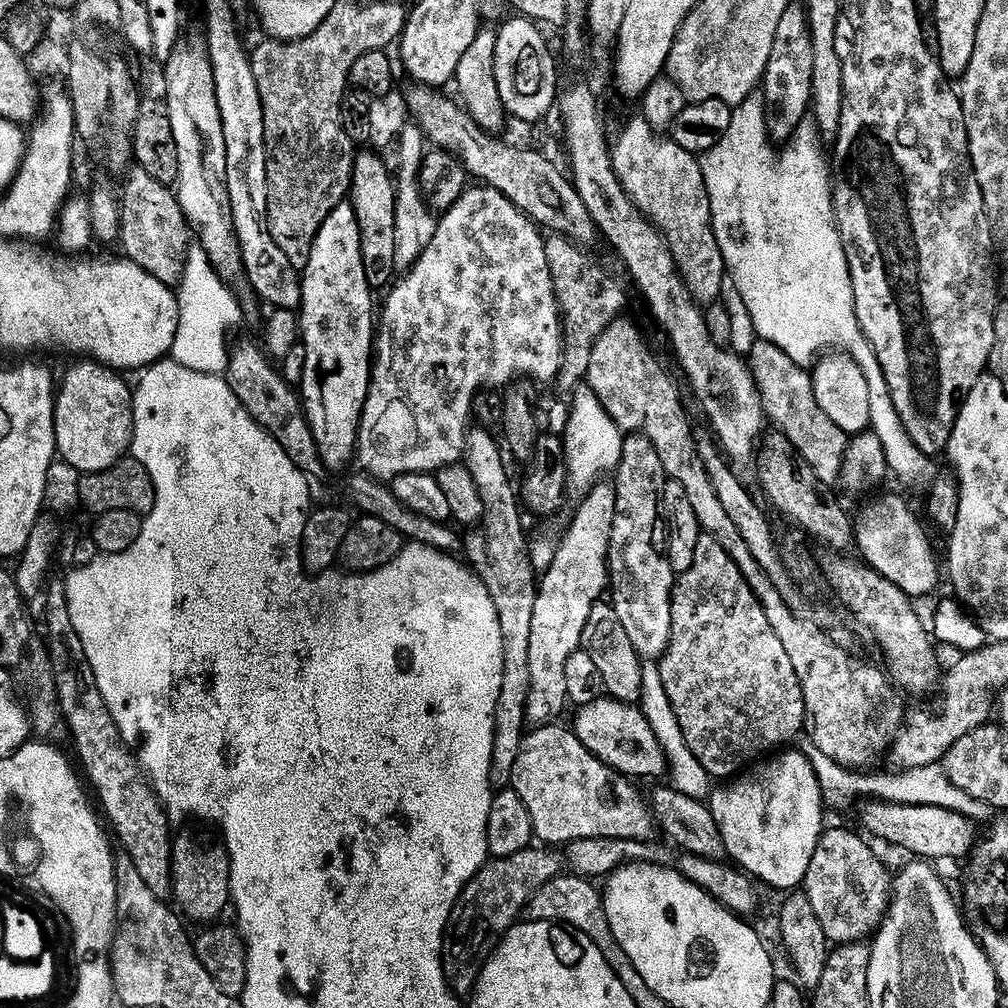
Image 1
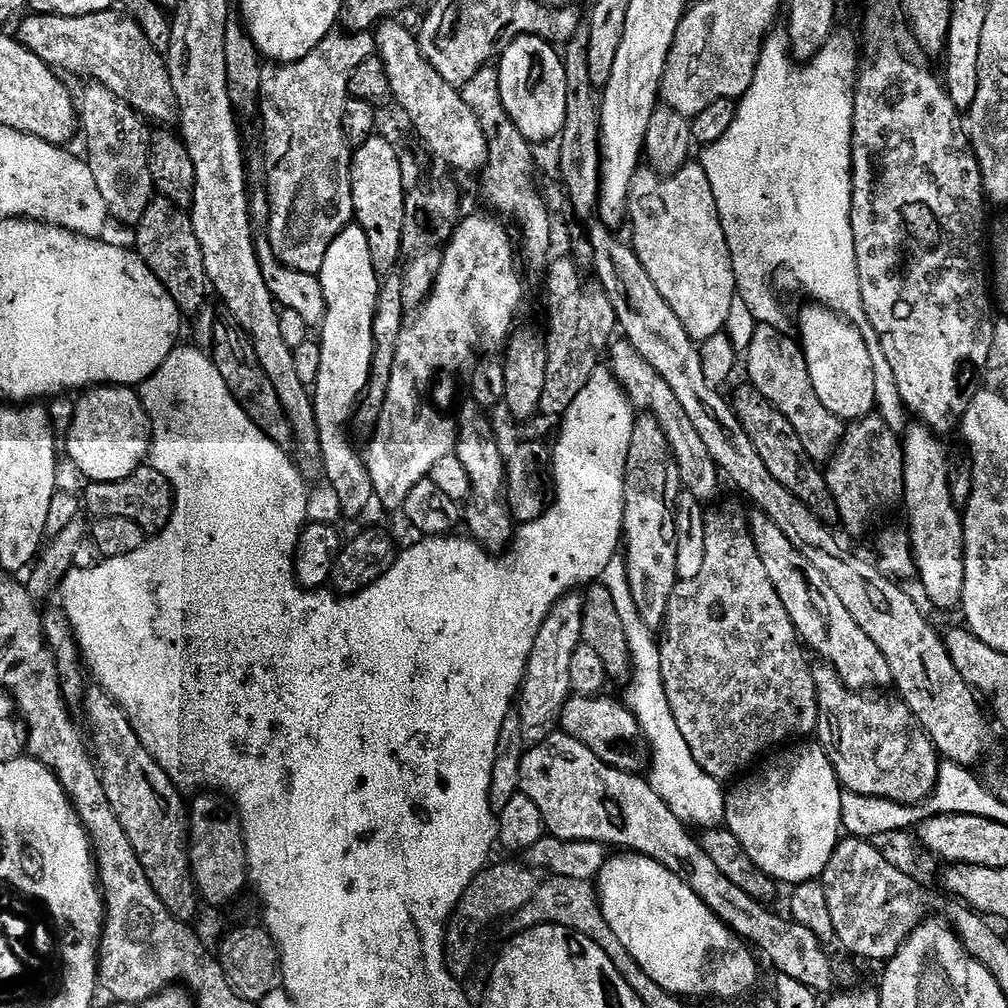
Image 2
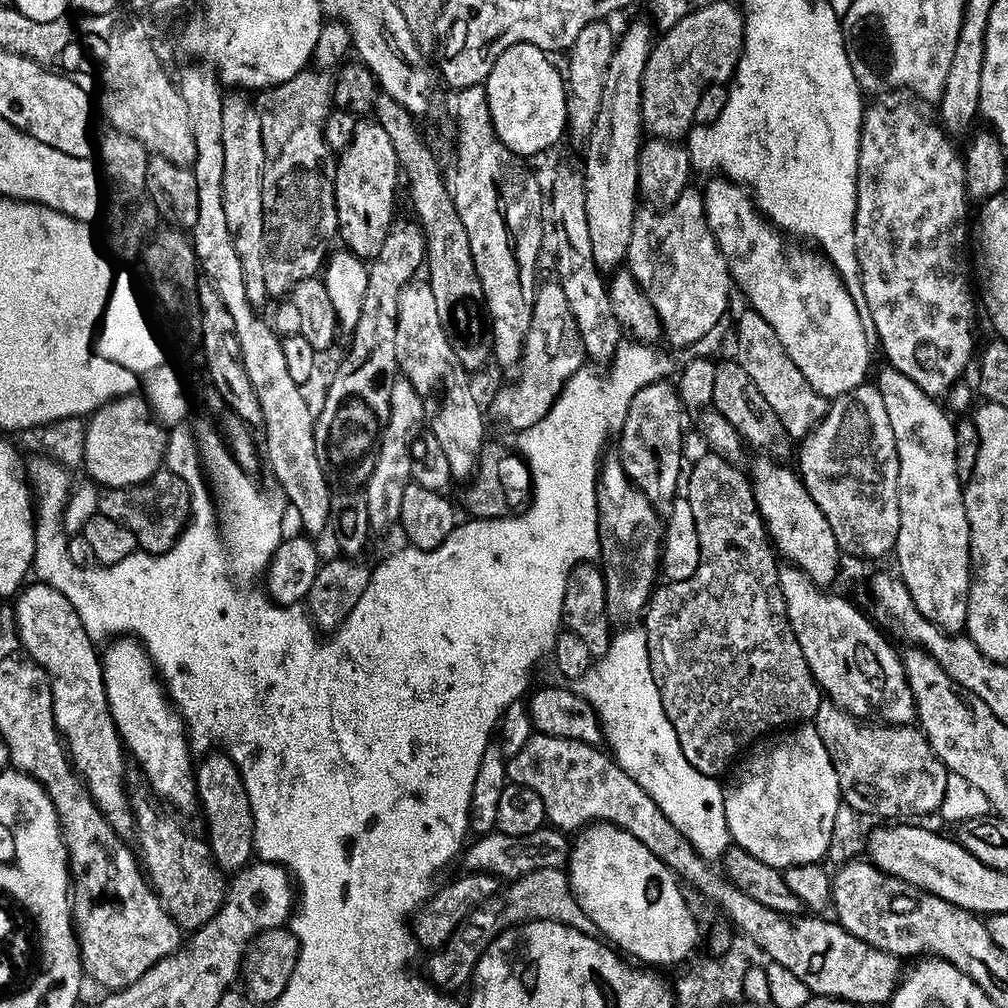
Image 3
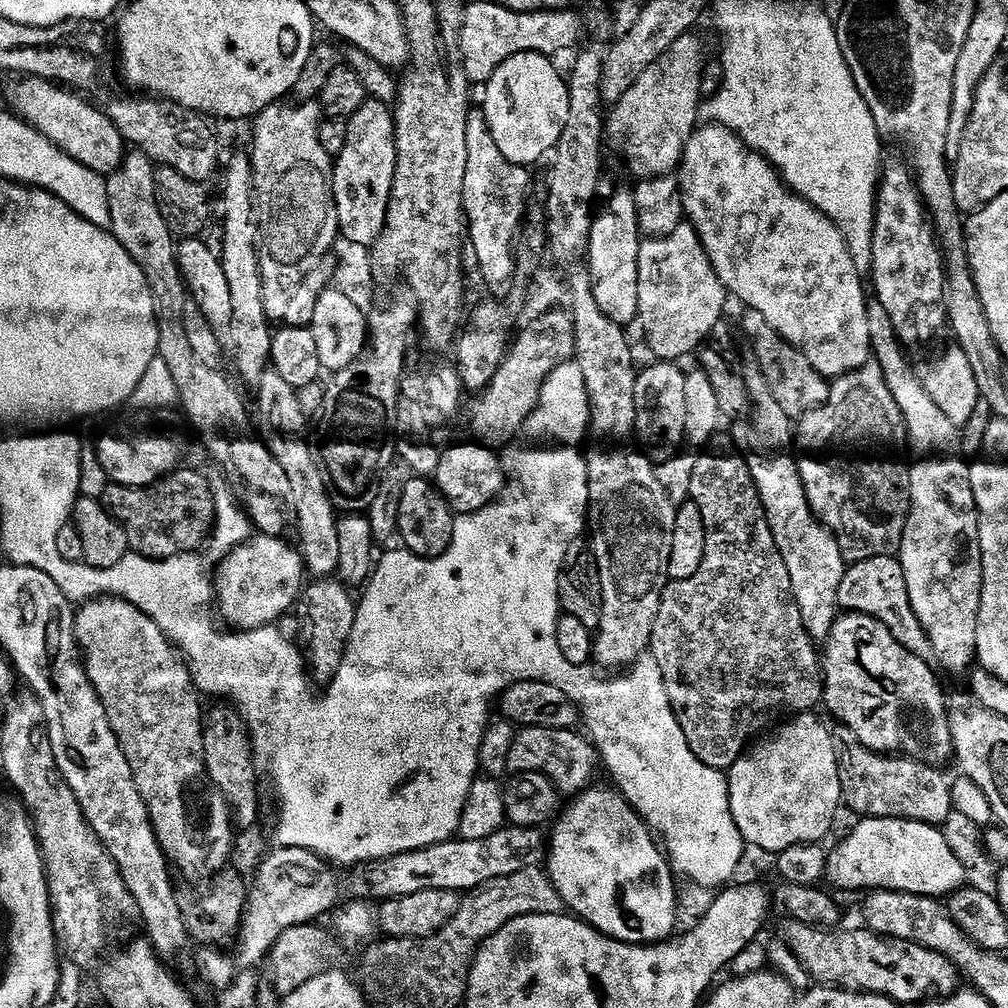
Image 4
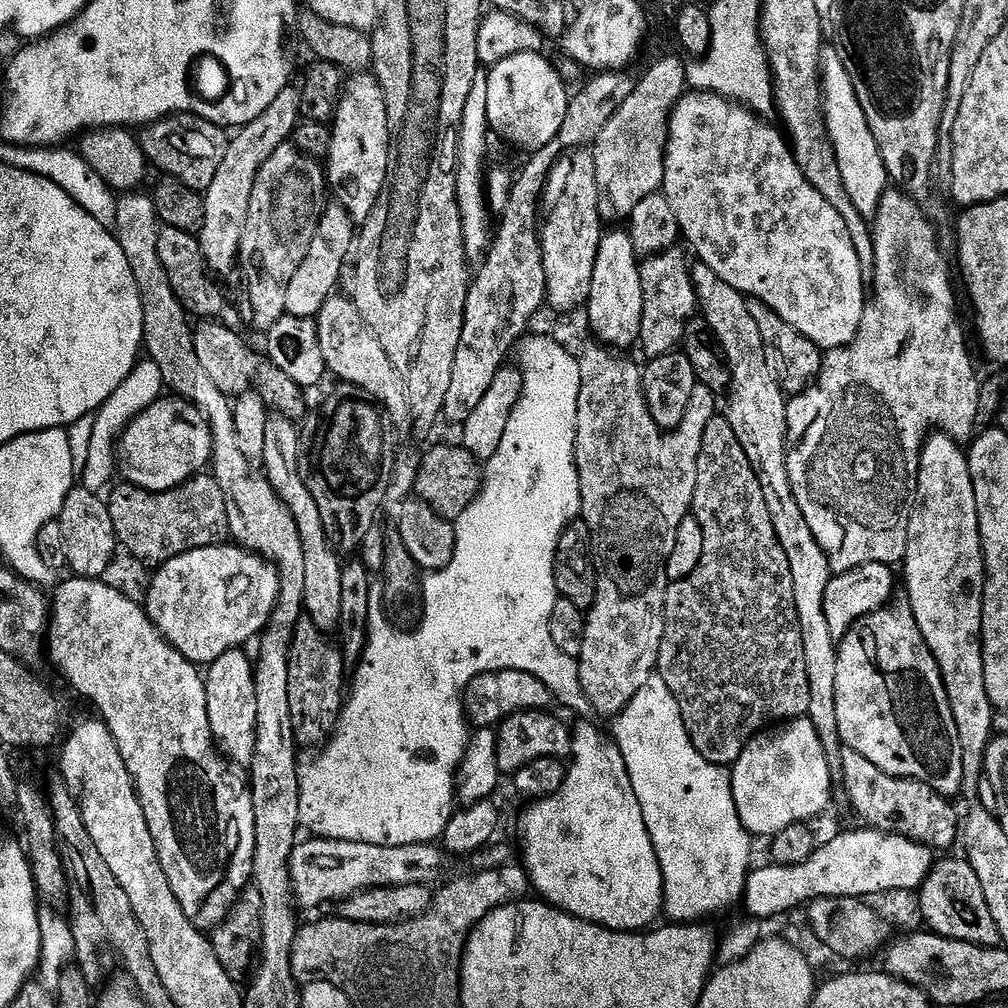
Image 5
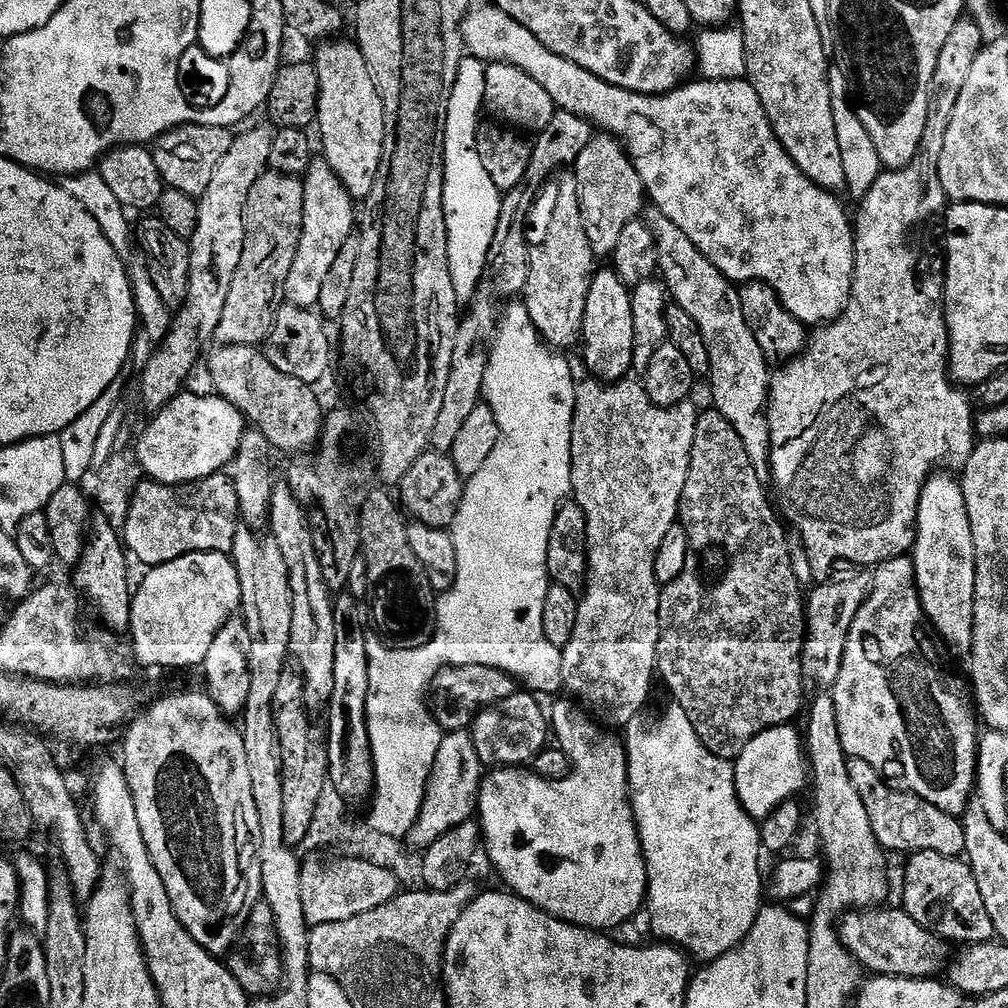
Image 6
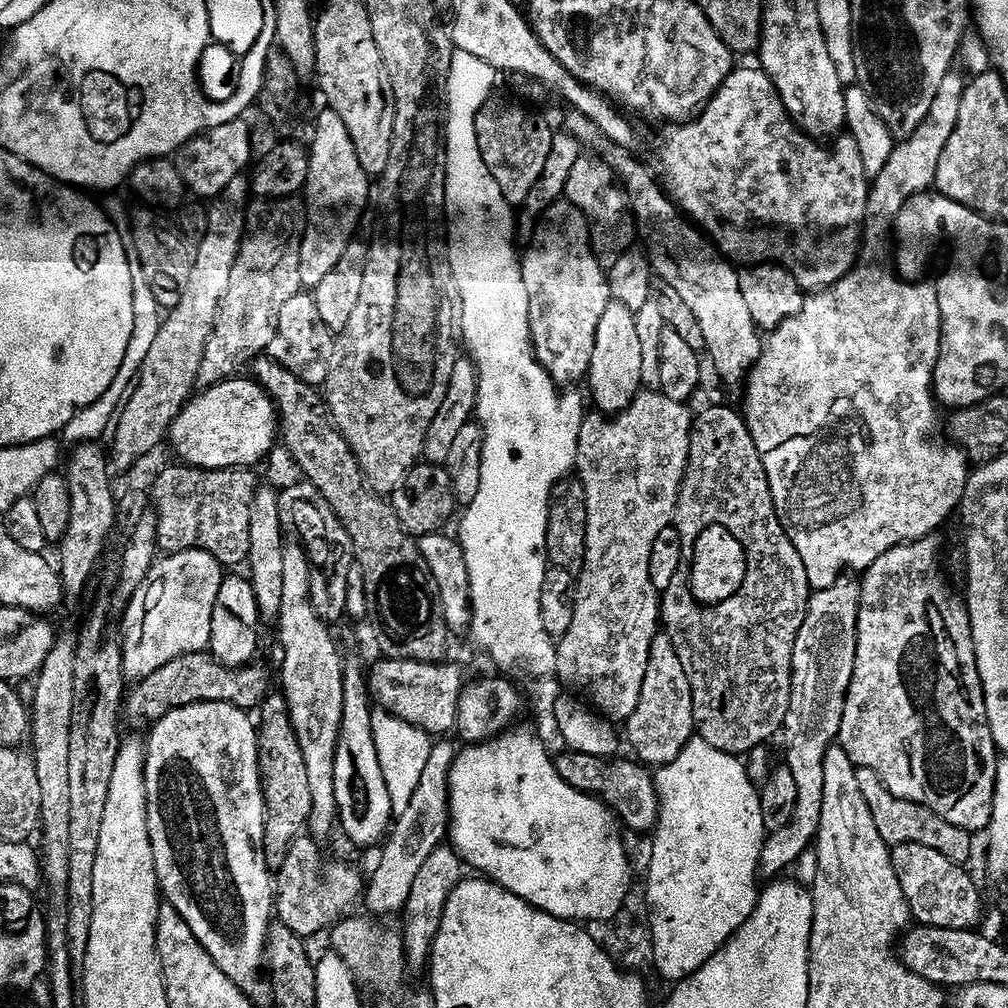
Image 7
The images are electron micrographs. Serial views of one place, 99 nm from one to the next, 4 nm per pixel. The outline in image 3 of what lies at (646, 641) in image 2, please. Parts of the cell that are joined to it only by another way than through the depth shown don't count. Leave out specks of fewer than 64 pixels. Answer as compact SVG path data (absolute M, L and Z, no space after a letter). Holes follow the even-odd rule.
M642 626L630 629L626 640L619 639L605 656L592 664L582 678L575 681L574 690L599 714L605 729L605 741L611 746L611 753L620 768L650 794L666 818L694 845L704 860L716 862L723 859L732 846L729 823L726 822L725 789L715 777L694 769L682 750L681 740L666 714L661 690L654 676L647 629Z

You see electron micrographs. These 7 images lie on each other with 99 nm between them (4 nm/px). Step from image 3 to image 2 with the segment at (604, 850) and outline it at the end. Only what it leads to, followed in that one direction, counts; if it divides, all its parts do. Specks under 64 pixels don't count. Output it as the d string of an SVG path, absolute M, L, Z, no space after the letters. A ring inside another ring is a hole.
M631 850L623 854L609 855L598 877L598 891L602 914L606 914L606 922L610 922L610 930L618 934L618 938L638 958L638 966L658 982L666 991L674 996L689 998L688 996L716 995L720 1000L736 1000L744 996L756 984L756 960L753 949L741 940L728 925L723 924L666 866L654 862L649 856L639 855Z

